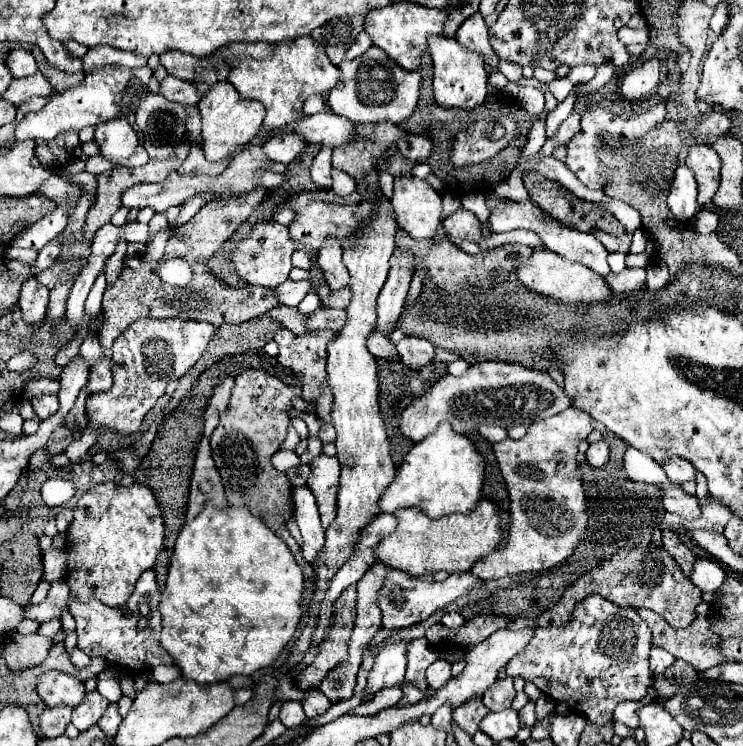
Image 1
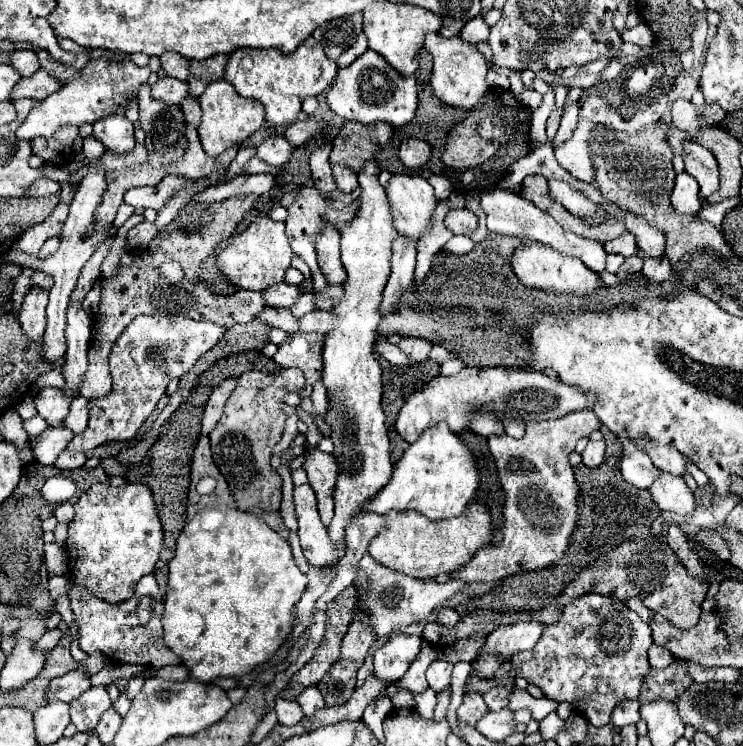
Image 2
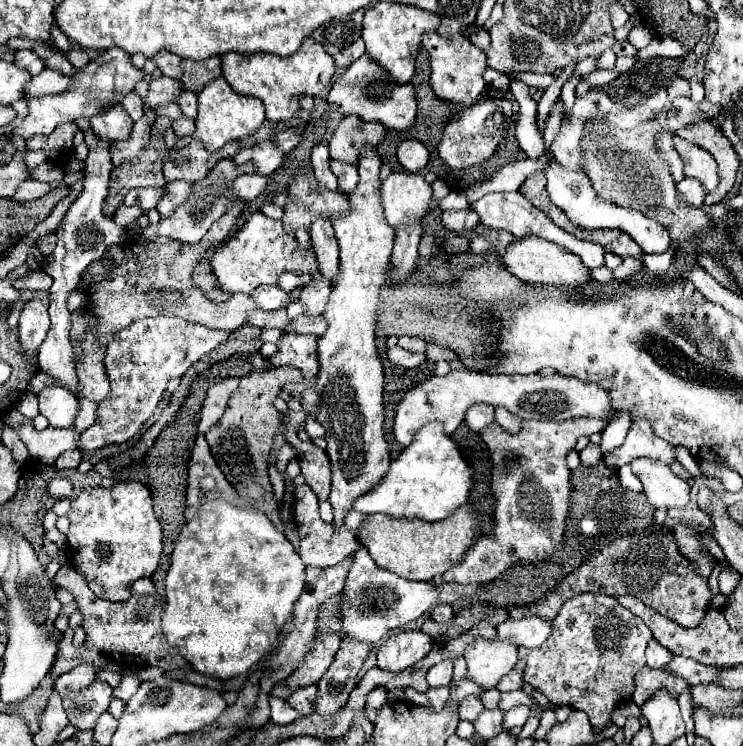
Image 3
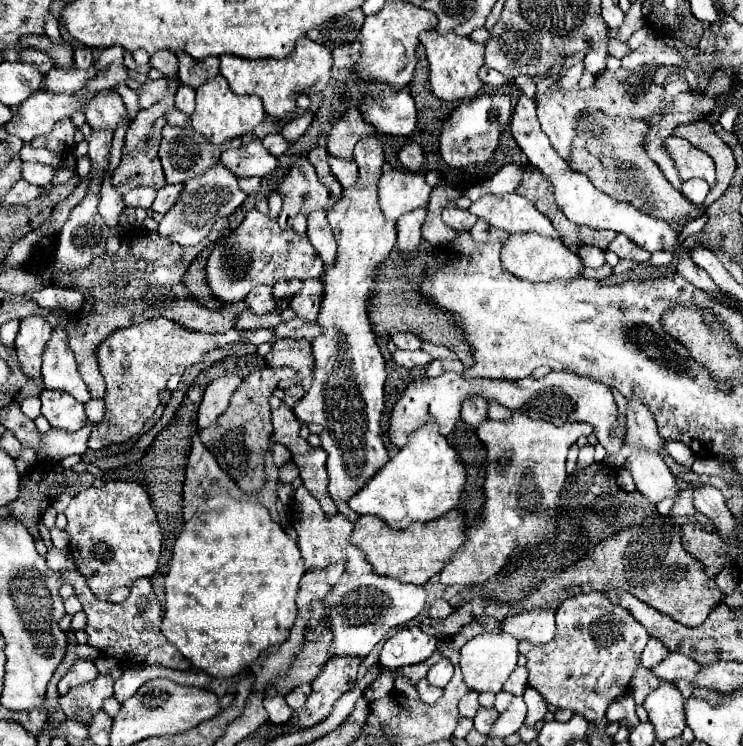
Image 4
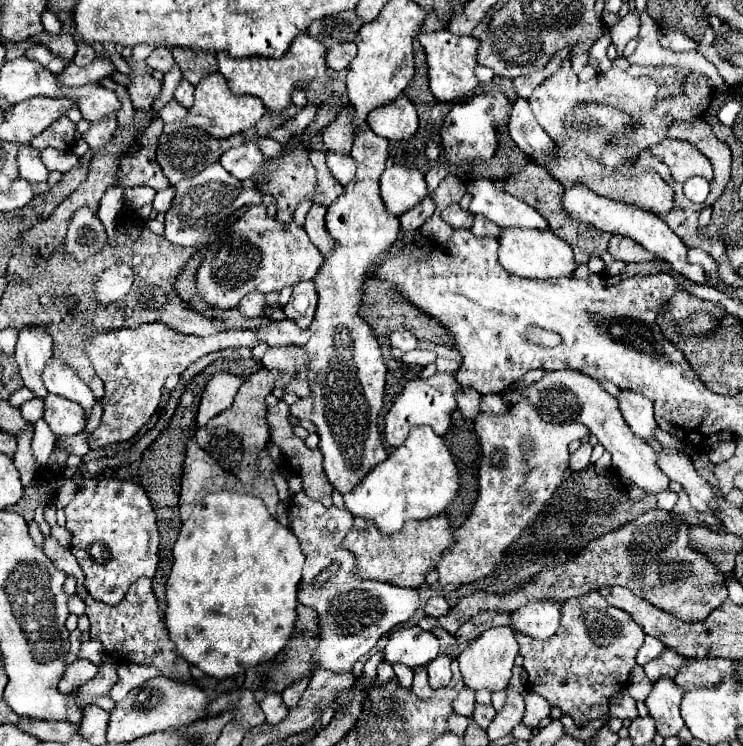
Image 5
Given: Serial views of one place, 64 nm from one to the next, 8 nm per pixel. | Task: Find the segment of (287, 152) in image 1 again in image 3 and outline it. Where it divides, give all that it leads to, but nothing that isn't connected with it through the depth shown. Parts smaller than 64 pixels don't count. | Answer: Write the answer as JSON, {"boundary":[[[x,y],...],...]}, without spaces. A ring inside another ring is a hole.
{"boundary":[[[264,140],[262,144],[254,144],[252,150],[254,150],[254,156],[252,156],[254,174],[260,174],[260,176],[270,176],[284,160],[284,154],[278,152],[270,140]]]}

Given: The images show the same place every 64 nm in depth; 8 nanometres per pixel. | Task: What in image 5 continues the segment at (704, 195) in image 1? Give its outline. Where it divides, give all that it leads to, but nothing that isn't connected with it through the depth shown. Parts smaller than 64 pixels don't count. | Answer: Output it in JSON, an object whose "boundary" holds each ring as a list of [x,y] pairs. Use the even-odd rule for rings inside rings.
{"boundary":[[[664,138],[648,150],[670,168],[674,182],[686,182],[690,176],[704,176],[706,180],[712,180],[710,160],[688,142]]]}

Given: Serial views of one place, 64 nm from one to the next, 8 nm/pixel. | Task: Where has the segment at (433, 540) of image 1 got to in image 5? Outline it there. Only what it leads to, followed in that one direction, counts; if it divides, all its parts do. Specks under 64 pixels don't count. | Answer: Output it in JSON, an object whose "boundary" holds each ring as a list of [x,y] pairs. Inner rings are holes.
{"boundary":[[[444,514],[428,520],[408,520],[400,532],[388,536],[380,534],[372,522],[354,518],[352,530],[342,540],[342,548],[350,550],[356,556],[356,570],[360,578],[380,580],[402,588],[420,588],[424,584],[424,574],[436,566],[440,554],[452,544],[452,528]]]}

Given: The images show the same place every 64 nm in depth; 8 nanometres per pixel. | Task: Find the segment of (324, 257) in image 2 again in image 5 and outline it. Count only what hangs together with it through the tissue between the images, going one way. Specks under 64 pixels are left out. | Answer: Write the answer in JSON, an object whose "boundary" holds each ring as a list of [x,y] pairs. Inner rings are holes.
{"boundary":[[[314,204],[310,208],[310,212],[306,214],[304,230],[306,230],[310,242],[322,252],[322,256],[328,256],[328,252],[332,252],[332,238],[328,236],[328,230],[324,226],[324,214],[326,214],[326,208]]]}

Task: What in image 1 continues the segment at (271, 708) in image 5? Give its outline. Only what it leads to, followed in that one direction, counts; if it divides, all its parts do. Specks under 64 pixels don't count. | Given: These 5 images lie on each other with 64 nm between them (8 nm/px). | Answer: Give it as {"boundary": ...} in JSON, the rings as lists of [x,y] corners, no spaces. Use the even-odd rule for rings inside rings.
{"boundary":[[[294,700],[282,702],[282,706],[280,706],[280,720],[282,720],[282,724],[286,728],[300,726],[306,720],[306,714],[302,710],[302,704],[300,702],[294,702]]]}

